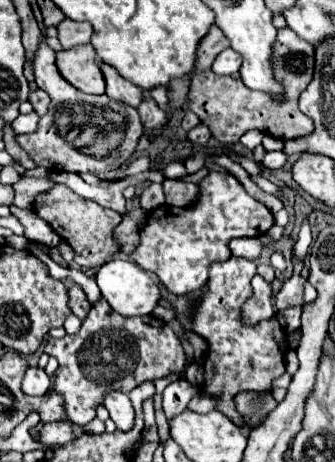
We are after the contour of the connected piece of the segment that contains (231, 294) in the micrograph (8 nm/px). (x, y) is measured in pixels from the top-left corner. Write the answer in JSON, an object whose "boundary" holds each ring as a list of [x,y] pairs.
{"boundary":[[[230,258],[210,266],[208,292],[202,294],[194,312],[194,332],[208,342],[208,356],[202,362],[204,386],[202,394],[216,398],[216,410],[226,414],[240,428],[246,426],[242,414],[234,408],[234,396],[244,390],[270,392],[272,380],[284,374],[284,350],[278,342],[286,344],[286,334],[276,318],[264,320],[256,326],[242,326],[240,306],[250,298],[250,280],[256,274],[256,264],[244,258]]]}

